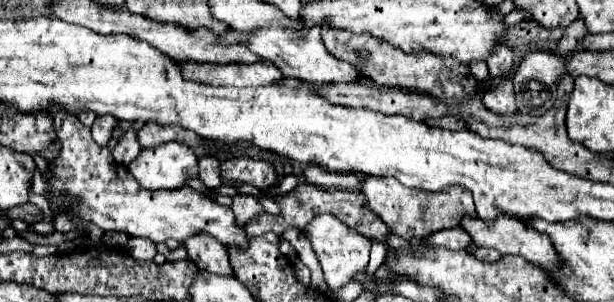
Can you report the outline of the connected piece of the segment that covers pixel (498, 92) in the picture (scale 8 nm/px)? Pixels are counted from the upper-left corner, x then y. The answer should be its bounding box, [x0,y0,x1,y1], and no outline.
[483,79,517,115]

